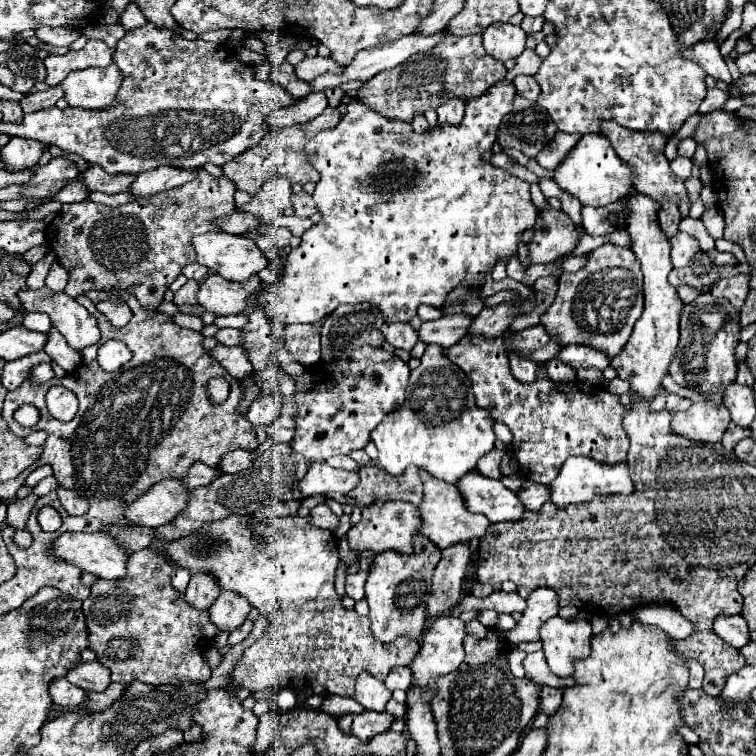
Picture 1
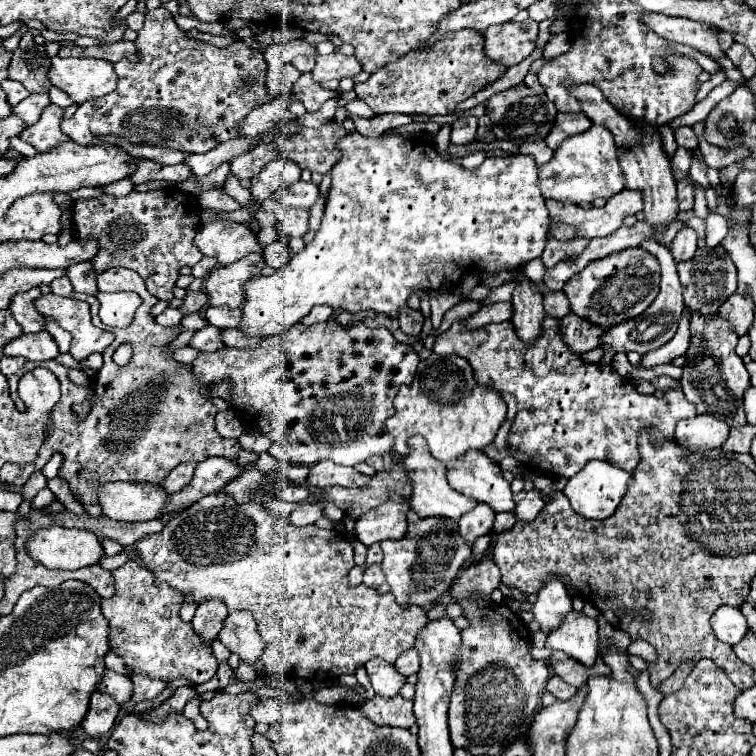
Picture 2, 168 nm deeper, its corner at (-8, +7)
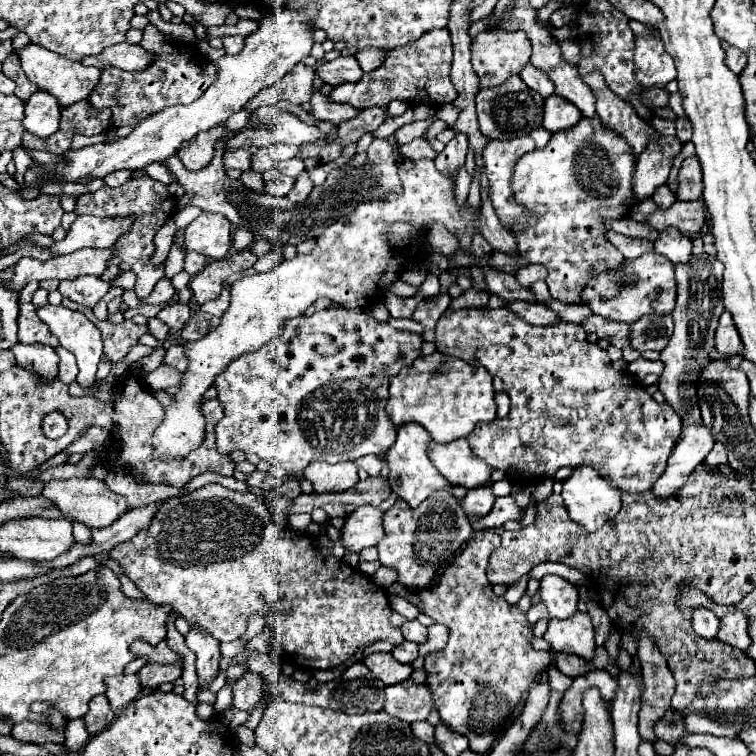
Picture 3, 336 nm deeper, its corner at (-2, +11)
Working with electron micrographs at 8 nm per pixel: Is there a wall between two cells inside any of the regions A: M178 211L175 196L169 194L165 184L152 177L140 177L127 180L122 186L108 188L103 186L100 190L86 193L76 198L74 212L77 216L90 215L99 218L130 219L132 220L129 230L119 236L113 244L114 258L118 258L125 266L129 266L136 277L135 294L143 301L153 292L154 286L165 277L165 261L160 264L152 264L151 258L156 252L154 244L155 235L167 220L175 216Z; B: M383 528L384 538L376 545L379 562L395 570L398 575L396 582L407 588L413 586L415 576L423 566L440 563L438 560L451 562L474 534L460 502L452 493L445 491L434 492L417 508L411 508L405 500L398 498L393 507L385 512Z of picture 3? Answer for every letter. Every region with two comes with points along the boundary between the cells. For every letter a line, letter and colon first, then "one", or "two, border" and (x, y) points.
A: one
B: one

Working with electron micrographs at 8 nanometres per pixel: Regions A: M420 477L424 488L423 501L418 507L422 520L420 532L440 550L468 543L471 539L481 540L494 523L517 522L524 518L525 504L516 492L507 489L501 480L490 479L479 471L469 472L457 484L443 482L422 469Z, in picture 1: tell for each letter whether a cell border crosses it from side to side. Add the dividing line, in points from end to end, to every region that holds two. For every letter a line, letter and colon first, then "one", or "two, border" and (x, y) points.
A: two, border (456, 484), (467, 507), (471, 511), (482, 513), (492, 523)

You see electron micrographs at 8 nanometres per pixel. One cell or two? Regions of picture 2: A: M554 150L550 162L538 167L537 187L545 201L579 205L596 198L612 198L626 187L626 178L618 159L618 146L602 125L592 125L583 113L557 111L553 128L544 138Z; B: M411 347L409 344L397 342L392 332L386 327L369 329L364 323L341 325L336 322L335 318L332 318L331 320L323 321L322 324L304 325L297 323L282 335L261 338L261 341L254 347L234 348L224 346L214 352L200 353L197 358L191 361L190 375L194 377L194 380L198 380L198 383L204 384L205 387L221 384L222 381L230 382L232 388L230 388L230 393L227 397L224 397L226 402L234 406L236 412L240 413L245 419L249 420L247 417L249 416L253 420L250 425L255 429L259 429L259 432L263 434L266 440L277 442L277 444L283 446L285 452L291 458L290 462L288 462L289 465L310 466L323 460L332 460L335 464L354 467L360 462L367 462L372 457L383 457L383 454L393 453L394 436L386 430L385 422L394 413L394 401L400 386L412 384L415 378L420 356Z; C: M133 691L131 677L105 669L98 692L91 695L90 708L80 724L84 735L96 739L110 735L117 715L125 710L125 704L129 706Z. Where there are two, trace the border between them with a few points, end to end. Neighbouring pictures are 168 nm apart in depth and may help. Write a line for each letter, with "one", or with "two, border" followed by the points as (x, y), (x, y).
A: two, border (591, 124), (583, 132), (566, 138), (554, 151)
B: one
C: two, border (98, 691), (110, 695), (122, 710)

